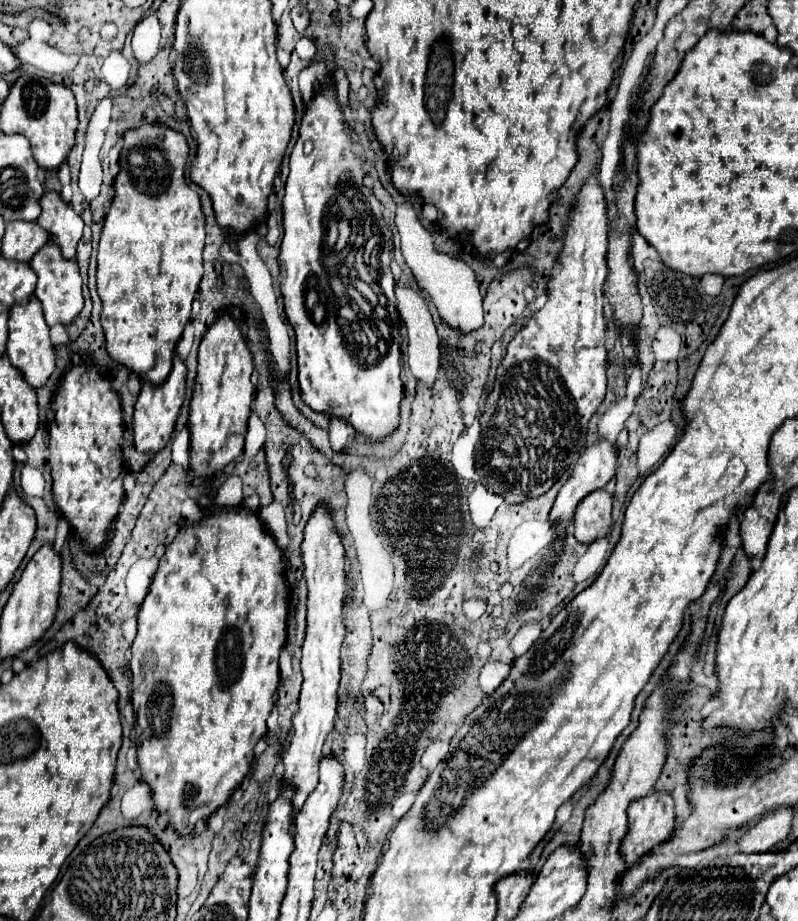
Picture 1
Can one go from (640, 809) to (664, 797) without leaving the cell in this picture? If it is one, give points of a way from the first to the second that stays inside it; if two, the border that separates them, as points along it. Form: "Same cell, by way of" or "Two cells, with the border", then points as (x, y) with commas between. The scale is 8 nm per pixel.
Same cell, by way of (641, 815), (649, 810), (656, 795)

